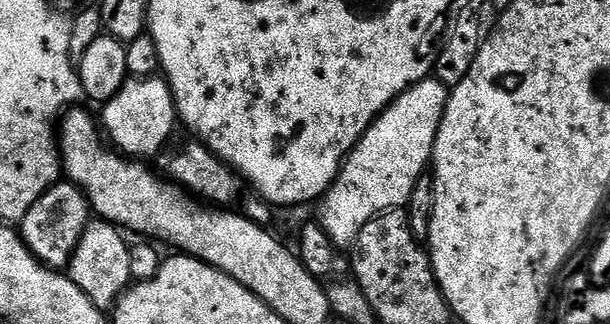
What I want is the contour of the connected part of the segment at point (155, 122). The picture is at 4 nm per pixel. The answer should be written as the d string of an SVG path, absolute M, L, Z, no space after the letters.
M160 75L126 80L117 94L105 102L99 111L98 121L103 136L129 159L148 159L144 157L162 152L164 144L171 139L172 132L178 129L172 88Z

